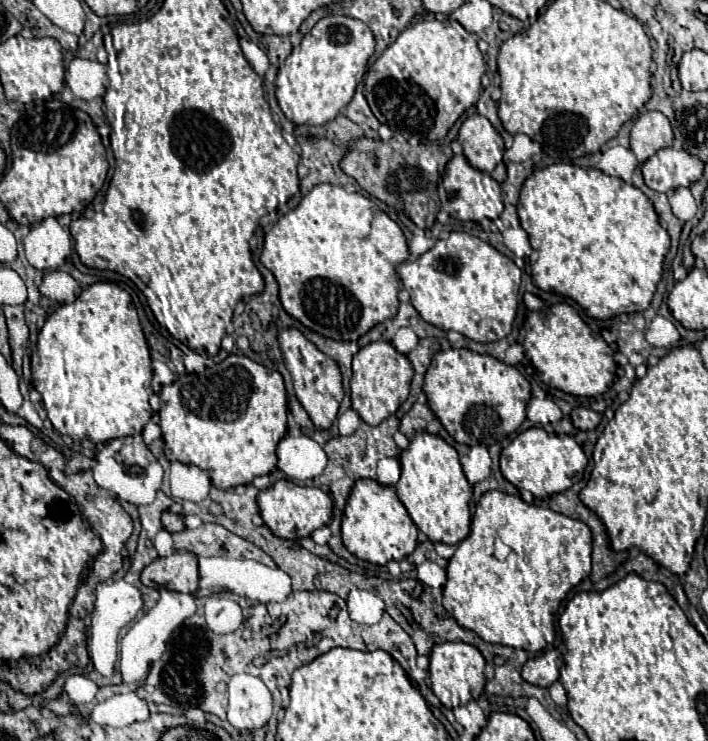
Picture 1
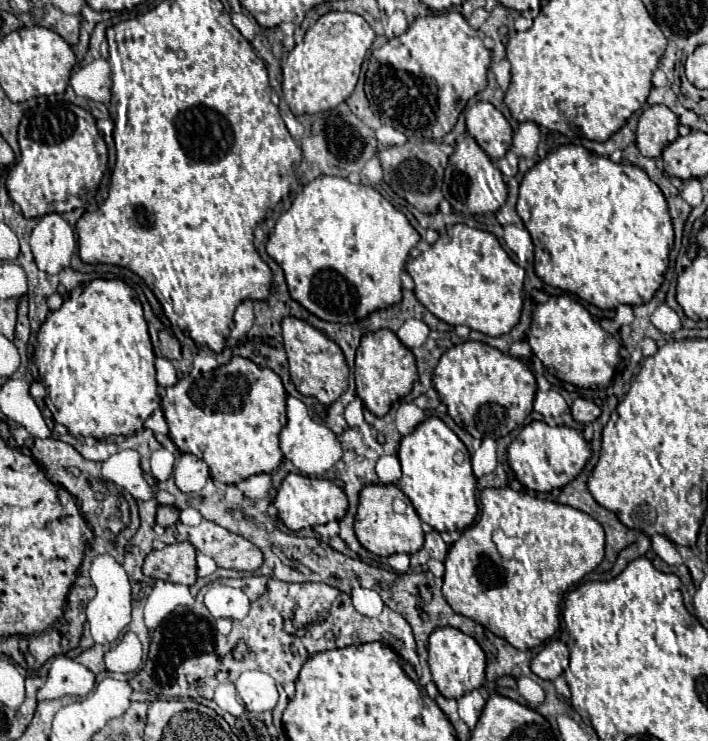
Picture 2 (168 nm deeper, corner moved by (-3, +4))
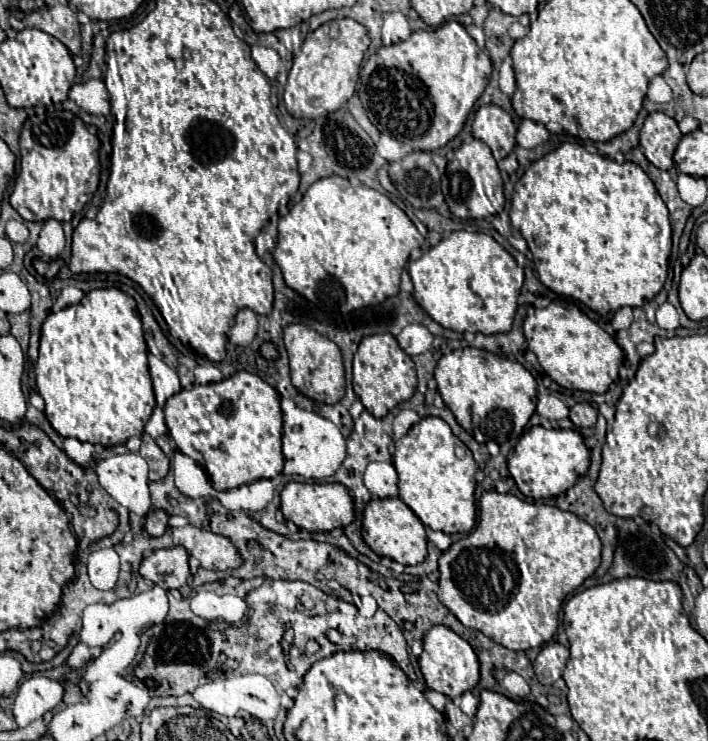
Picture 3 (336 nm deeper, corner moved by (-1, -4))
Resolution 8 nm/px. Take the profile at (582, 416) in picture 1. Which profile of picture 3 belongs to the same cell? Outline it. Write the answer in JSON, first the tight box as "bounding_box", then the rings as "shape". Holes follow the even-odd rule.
{"bounding_box":[570,404,598,428],"shape":[[[576,404],[574,408],[570,408],[570,420],[578,428],[592,428],[596,424],[596,418],[598,410],[592,408],[590,404]]]}

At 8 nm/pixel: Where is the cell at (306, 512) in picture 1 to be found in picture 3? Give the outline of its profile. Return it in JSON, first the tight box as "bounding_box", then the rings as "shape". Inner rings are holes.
{"bounding_box":[280,482,354,532],"shape":[[[288,482],[280,492],[280,510],[286,520],[308,532],[330,532],[334,528],[344,528],[354,520],[354,504],[342,484]]]}

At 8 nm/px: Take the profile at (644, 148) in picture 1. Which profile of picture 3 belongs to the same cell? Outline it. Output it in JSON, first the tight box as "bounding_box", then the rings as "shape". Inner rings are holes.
{"bounding_box":[640,112,682,170],"shape":[[[652,112],[640,130],[640,146],[644,150],[644,156],[660,170],[672,168],[672,154],[680,138],[682,134],[676,120],[664,112]]]}

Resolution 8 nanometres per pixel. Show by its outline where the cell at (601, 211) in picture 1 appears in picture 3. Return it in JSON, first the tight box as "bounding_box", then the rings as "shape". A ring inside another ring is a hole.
{"bounding_box":[510,144,672,314],"shape":[[[562,144],[532,162],[516,182],[510,220],[534,254],[540,282],[556,294],[580,300],[598,314],[616,312],[622,306],[638,308],[650,302],[666,282],[672,249],[668,210],[662,198],[658,198],[654,182],[634,162],[616,164],[612,158],[590,154],[580,144]]]}

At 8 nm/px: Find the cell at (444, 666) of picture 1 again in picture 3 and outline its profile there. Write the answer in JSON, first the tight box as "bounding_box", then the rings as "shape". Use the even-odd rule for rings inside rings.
{"bounding_box":[420,626,480,700],"shape":[[[434,626],[424,636],[424,652],[420,656],[420,670],[430,690],[446,694],[452,700],[462,696],[466,690],[474,690],[474,686],[480,680],[480,662],[472,646],[446,626]]]}

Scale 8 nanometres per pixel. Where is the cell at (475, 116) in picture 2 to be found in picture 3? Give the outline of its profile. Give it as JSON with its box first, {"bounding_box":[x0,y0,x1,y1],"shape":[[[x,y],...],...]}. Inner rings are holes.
{"bounding_box":[472,104,516,160],"shape":[[[486,104],[476,110],[472,134],[492,150],[492,156],[496,160],[506,158],[516,146],[516,126],[512,118],[500,106],[494,104]]]}

